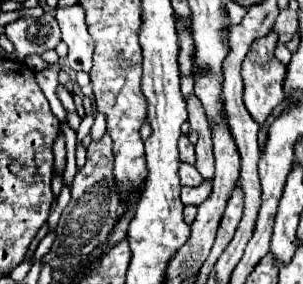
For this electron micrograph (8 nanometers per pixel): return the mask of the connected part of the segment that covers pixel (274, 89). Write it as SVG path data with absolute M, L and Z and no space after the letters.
M271 30L267 36L263 38L257 38L251 48L249 48L249 54L245 56L245 62L243 62L243 82L245 82L245 94L243 94L243 100L245 100L245 106L251 114L251 118L255 122L265 122L269 112L283 100L283 78L285 78L285 64L281 64L273 50L277 46L277 32Z

